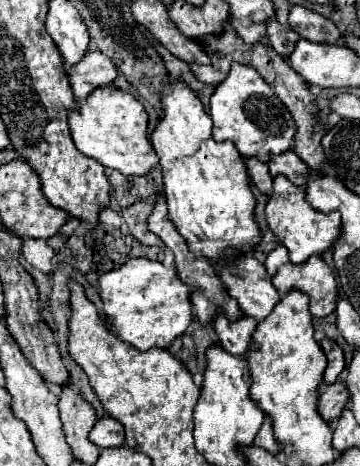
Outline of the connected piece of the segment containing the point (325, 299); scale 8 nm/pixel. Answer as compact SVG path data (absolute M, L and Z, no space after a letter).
M278 246L268 254L266 270L272 276L272 284L276 286L276 290L280 294L288 294L290 290L300 290L300 292L308 294L308 298L310 298L310 314L314 318L324 318L324 316L328 316L328 314L332 314L336 310L336 296L338 296L336 278L334 278L332 268L322 258L314 256L308 262L296 266L296 264L290 262L286 246Z

